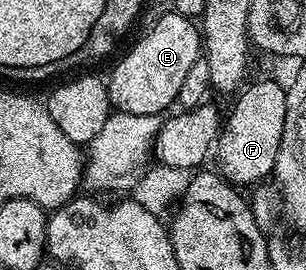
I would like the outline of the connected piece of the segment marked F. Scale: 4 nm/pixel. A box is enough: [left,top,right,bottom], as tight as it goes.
[215,79,287,185]

